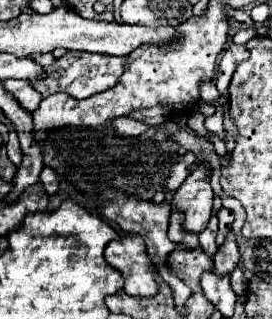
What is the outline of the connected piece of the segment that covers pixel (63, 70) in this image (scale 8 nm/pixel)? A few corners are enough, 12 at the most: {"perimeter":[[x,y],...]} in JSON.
{"perimeter":[[66,52],[50,78],[32,80],[46,98],[88,98],[112,88],[124,58]]}

